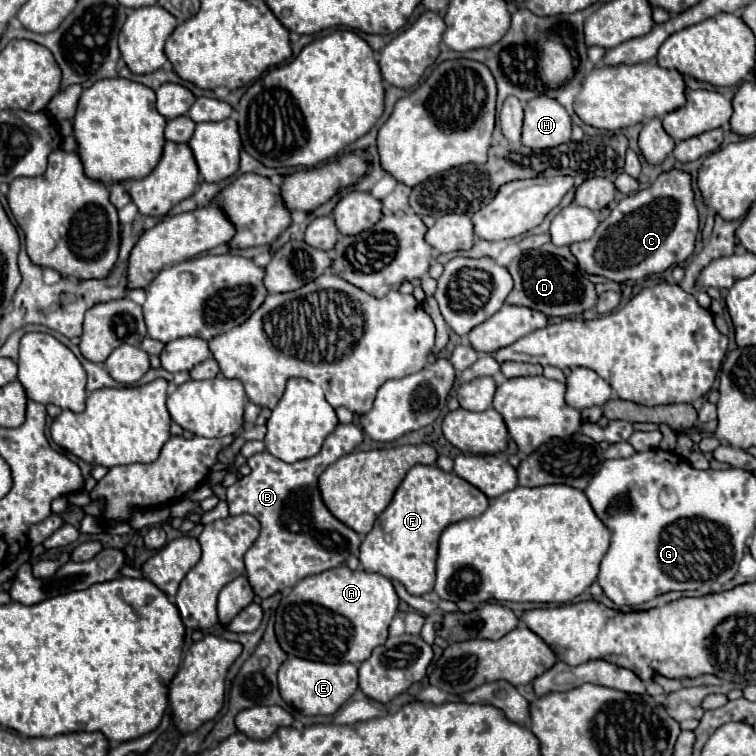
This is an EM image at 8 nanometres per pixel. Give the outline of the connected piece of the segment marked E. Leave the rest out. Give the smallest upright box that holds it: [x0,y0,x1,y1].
[279,658,357,716]

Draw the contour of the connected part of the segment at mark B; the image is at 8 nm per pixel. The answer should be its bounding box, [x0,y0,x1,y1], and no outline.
[227,422,363,598]

